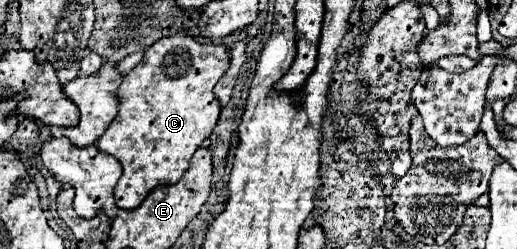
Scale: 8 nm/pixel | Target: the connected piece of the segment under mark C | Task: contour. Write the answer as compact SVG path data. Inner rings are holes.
M177 32L177 36L165 36L151 44L145 50L143 62L123 78L123 84L119 86L119 112L97 140L97 148L115 156L123 166L123 176L115 186L115 200L119 208L137 208L155 186L173 184L185 174L191 156L203 144L203 140L211 136L219 120L221 106L217 104L213 86L227 72L227 68L229 50L225 44L199 44L193 36Z

